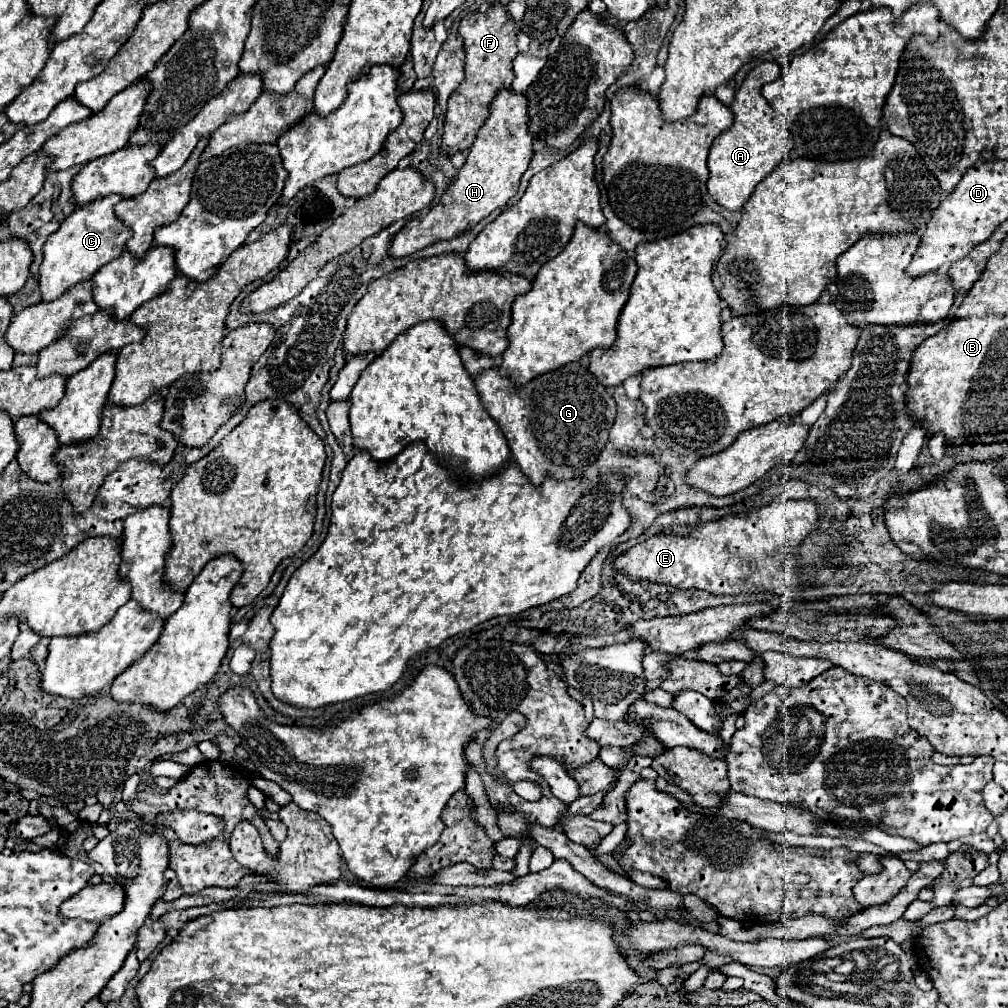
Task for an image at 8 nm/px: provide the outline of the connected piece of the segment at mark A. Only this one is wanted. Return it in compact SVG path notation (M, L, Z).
M762 62L748 72L730 106L730 110L734 112L734 124L712 142L708 156L708 192L716 204L730 212L740 210L752 196L756 184L766 178L784 158L788 158L792 150L792 140L784 126L784 118L774 112L774 108L760 94L760 88L766 82L776 80L778 74L780 66L776 62Z

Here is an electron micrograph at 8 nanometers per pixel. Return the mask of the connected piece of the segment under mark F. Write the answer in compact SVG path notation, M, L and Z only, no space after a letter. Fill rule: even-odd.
M500 4L490 6L486 14L480 12L466 14L460 22L460 36L464 38L464 50L466 50L466 76L464 82L454 90L454 94L448 100L442 146L440 146L440 154L444 156L454 156L456 152L462 152L472 146L478 128L484 124L488 116L490 100L500 90L512 88L514 80L512 60L518 54L516 24Z

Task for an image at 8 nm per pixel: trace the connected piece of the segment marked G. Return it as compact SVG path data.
M572 362L538 376L520 390L500 376L498 368L482 372L474 382L482 406L504 432L514 462L534 486L540 486L546 476L556 480L580 478L608 442L616 402L590 374L586 362Z

